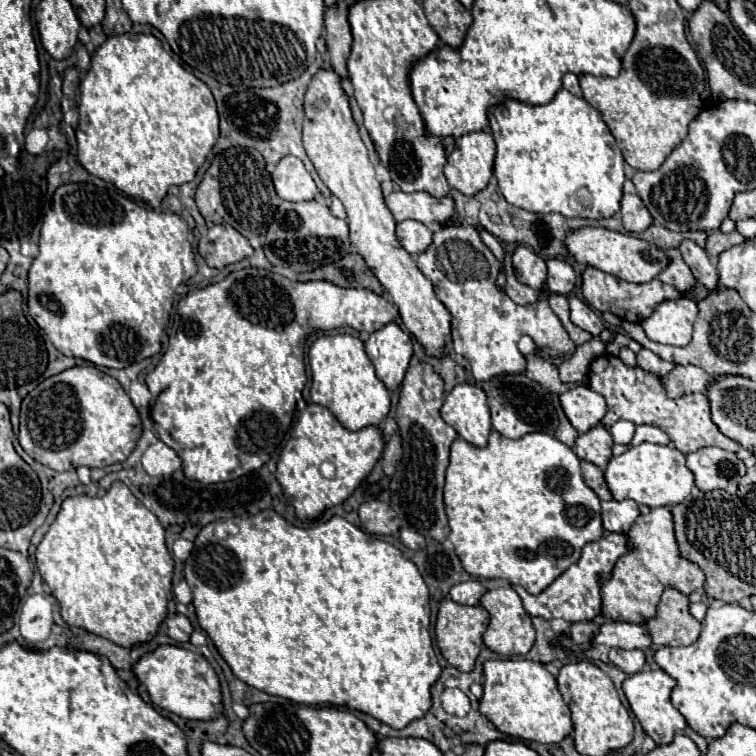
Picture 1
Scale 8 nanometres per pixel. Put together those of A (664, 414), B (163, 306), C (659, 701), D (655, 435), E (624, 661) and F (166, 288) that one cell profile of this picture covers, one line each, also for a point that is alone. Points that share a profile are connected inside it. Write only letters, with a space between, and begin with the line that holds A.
A
B F
C
D
E

